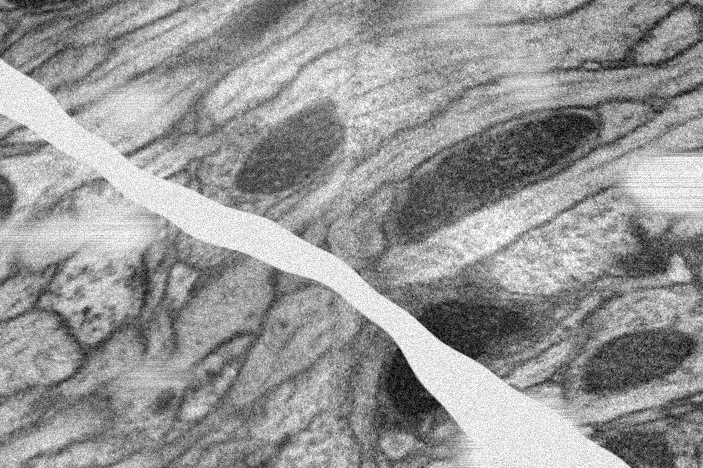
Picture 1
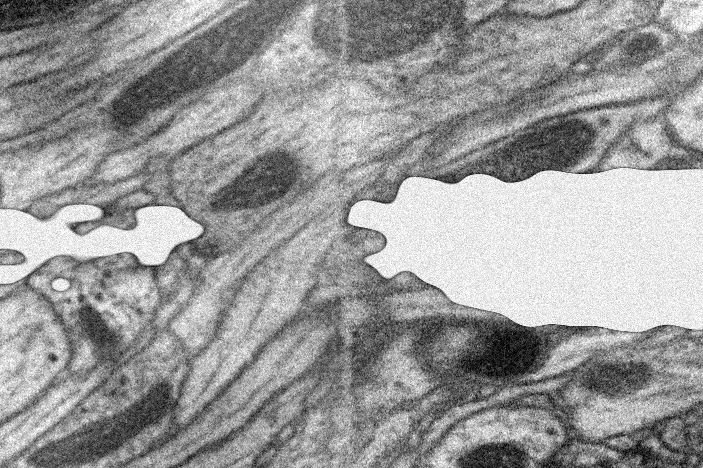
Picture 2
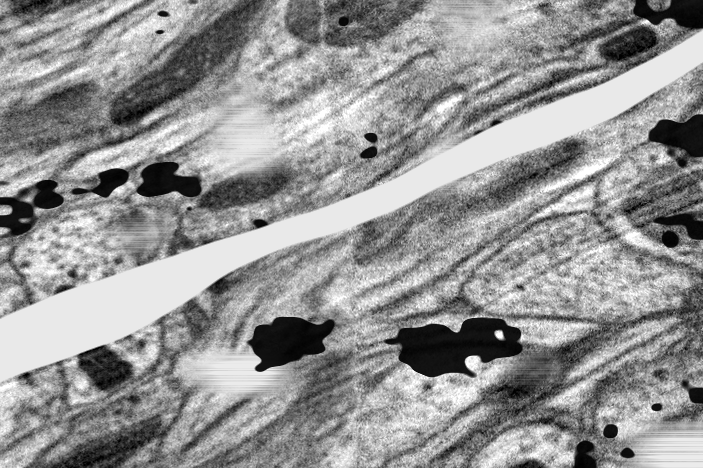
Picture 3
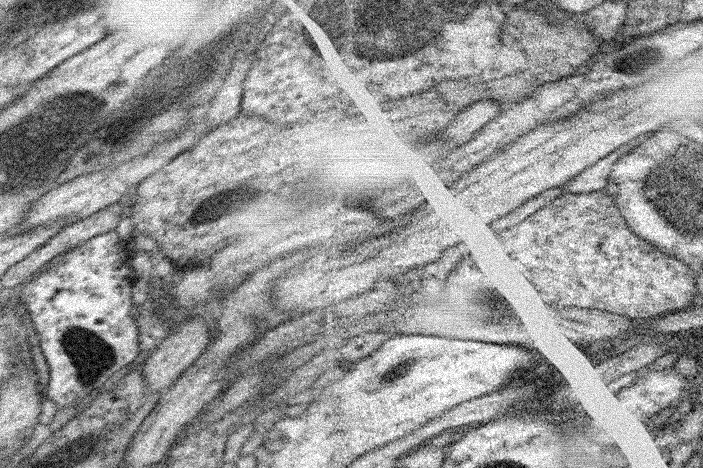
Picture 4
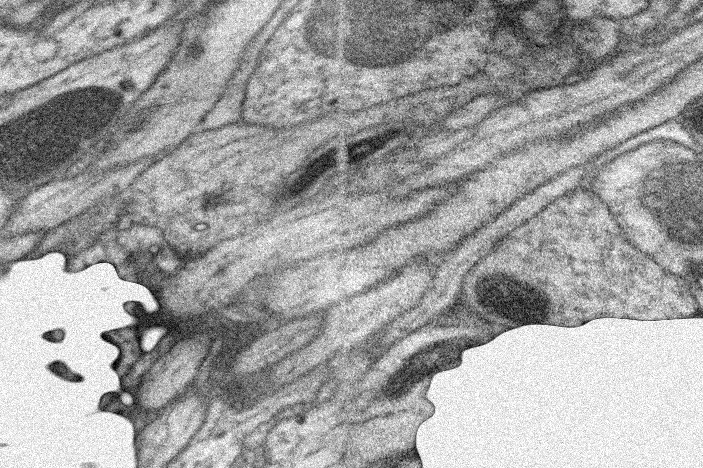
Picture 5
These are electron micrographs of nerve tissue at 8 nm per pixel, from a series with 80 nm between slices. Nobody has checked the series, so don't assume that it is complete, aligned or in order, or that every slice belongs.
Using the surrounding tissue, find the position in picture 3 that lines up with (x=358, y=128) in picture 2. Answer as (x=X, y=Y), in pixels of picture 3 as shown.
(x=355, y=115)

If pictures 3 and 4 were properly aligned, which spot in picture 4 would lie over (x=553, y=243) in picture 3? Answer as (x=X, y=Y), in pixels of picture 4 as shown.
(x=564, y=224)

